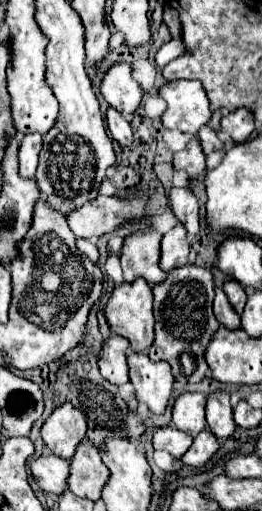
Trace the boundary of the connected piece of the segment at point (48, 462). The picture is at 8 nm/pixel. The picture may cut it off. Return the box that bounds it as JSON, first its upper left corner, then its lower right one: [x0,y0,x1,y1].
[31,453,69,495]

